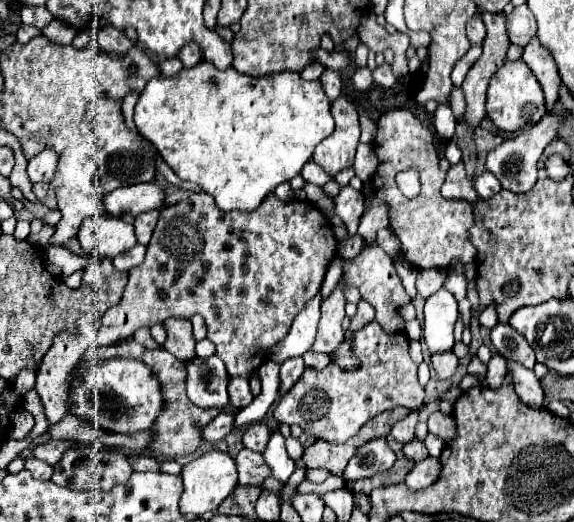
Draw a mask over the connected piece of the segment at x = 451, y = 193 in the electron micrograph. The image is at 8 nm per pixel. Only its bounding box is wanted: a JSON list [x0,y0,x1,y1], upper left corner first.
[442,163,478,205]

